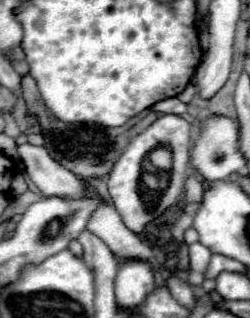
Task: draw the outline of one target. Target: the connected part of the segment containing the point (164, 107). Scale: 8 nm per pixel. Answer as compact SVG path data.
M174 97L174 99L164 99L164 101L156 103L152 109L154 109L154 111L158 111L158 113L174 113L174 115L184 115L188 107L186 107L186 105L184 105L178 97Z

